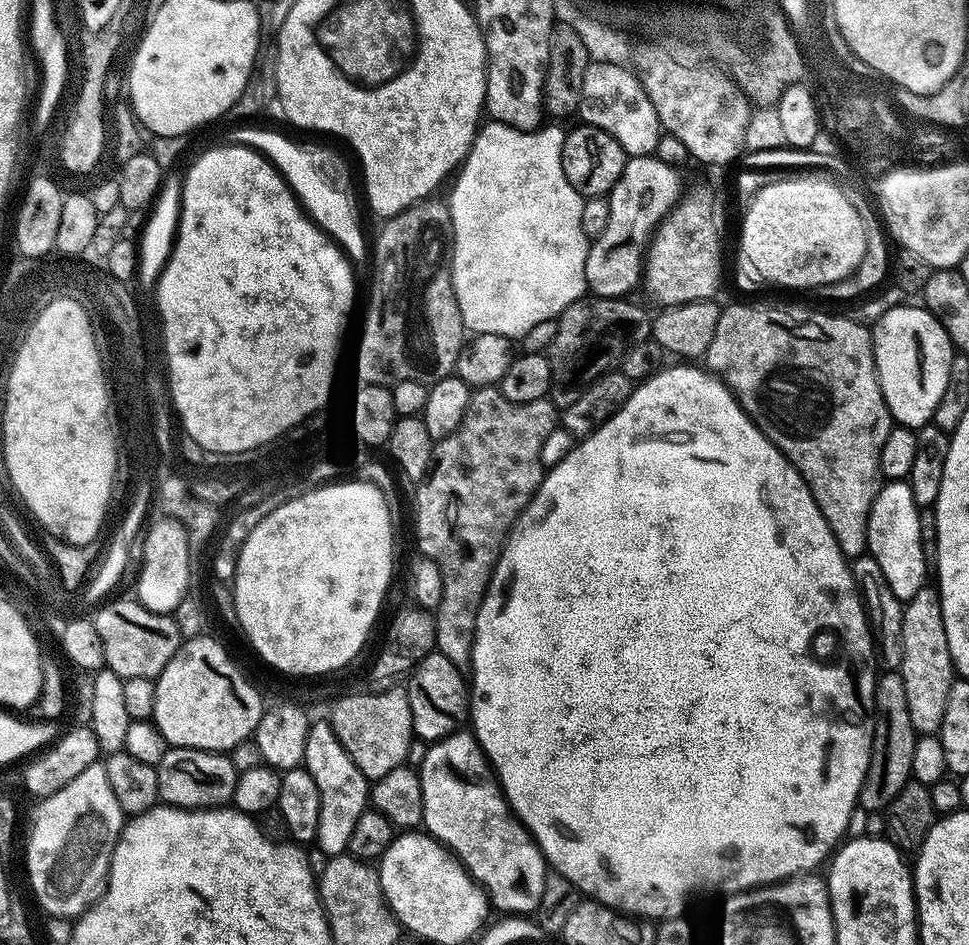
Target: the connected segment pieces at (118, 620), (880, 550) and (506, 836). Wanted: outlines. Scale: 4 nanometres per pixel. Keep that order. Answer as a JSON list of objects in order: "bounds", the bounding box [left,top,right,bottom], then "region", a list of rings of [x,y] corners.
[{"bounds":[94,600,182,678],"region":[[[112,600],[104,604],[94,615],[98,638],[102,638],[102,654],[105,665],[114,674],[130,678],[155,678],[180,649],[182,637],[175,619],[162,612],[151,612],[139,600]]]},{"bounds":[869,486,926,596],"region":[[[888,486],[881,491],[869,526],[871,555],[882,564],[882,571],[900,596],[914,594],[926,583],[924,576],[924,540],[920,537],[921,513],[914,506],[907,486]]]},{"bounds":[420,719,542,909],"region":[[[466,719],[445,736],[433,739],[426,750],[426,762],[420,764],[420,769],[426,790],[426,820],[432,831],[452,845],[460,856],[460,863],[479,881],[484,895],[495,907],[497,904],[500,908],[527,909],[539,886],[542,853],[509,800],[475,719]]]}]

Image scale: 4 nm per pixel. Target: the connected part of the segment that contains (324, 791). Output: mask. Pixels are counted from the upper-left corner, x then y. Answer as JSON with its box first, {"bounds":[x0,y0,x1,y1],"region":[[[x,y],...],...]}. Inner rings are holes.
{"bounds":[303,719,370,857],"region":[[[327,719],[320,720],[308,729],[306,746],[304,747],[303,767],[307,768],[310,778],[318,785],[318,834],[315,847],[324,851],[325,857],[343,856],[348,851],[350,834],[354,834],[354,825],[370,804],[370,781],[364,777],[362,770],[354,766],[354,758],[338,742],[331,723]]]}

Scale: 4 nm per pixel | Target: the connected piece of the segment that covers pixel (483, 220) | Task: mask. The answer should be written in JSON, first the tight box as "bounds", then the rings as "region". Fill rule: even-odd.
{"bounds":[454,128,593,342],"region":[[[499,128],[489,131],[483,137],[478,151],[463,177],[464,189],[460,192],[460,197],[454,200],[457,222],[460,224],[460,248],[459,255],[462,257],[462,289],[464,301],[471,316],[472,327],[477,333],[484,336],[505,336],[514,338],[521,342],[527,342],[546,326],[563,324],[566,314],[574,310],[582,301],[589,299],[590,289],[588,286],[588,263],[592,253],[593,237],[586,234],[584,222],[584,197],[570,186],[570,178],[566,178],[564,169],[564,146],[558,139],[544,140],[535,136],[527,136],[518,130],[509,128]]]}

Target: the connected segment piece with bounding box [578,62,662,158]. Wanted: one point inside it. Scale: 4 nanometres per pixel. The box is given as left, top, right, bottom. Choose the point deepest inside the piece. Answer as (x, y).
(608, 98)

